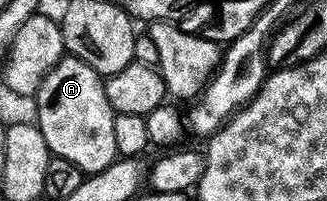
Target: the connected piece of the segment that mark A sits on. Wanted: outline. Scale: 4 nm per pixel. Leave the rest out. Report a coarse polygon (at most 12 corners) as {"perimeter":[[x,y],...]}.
{"perimeter":[[64,56],[37,99],[54,159],[88,177],[120,159],[104,77]]}

